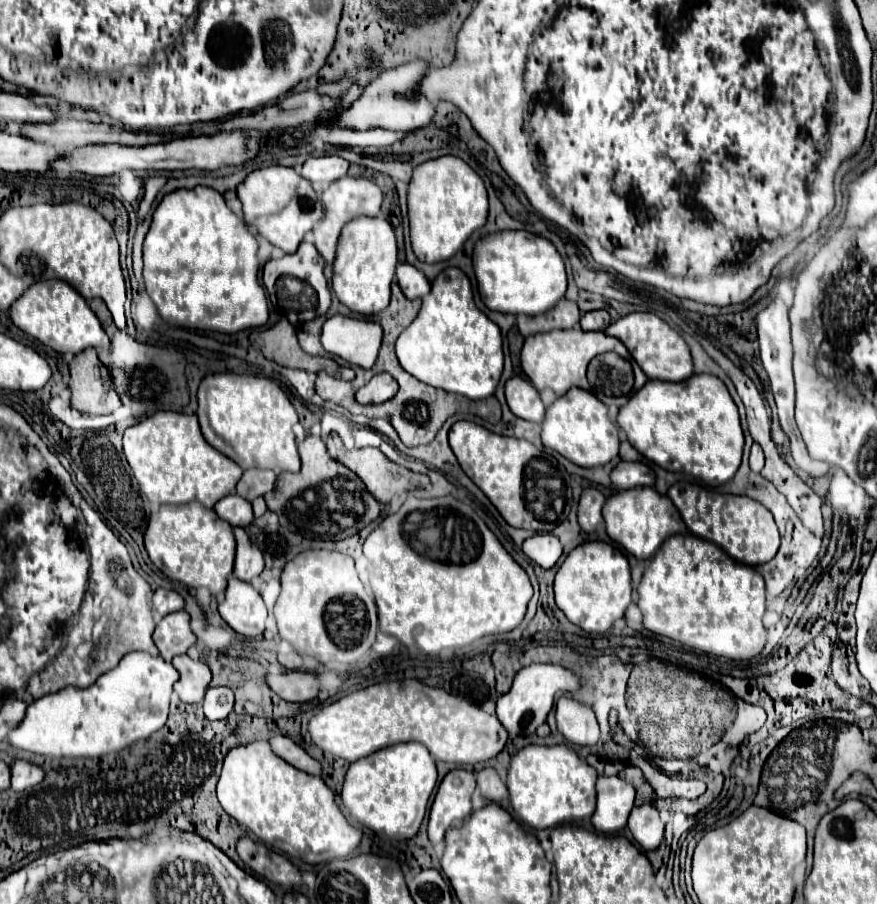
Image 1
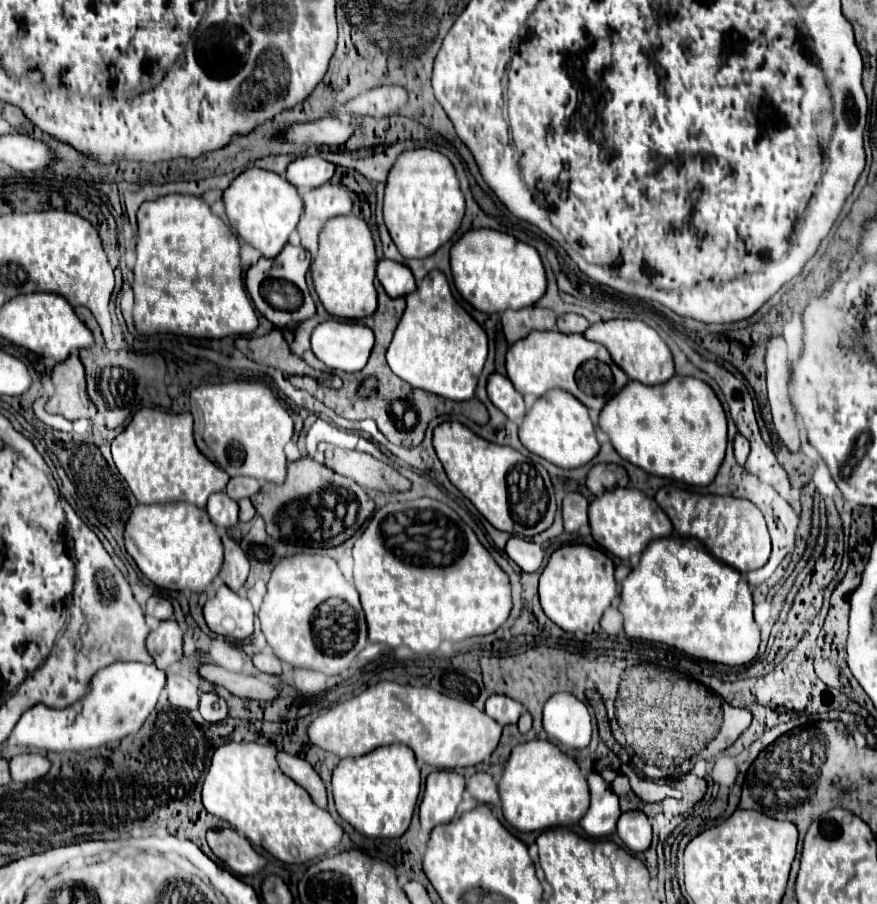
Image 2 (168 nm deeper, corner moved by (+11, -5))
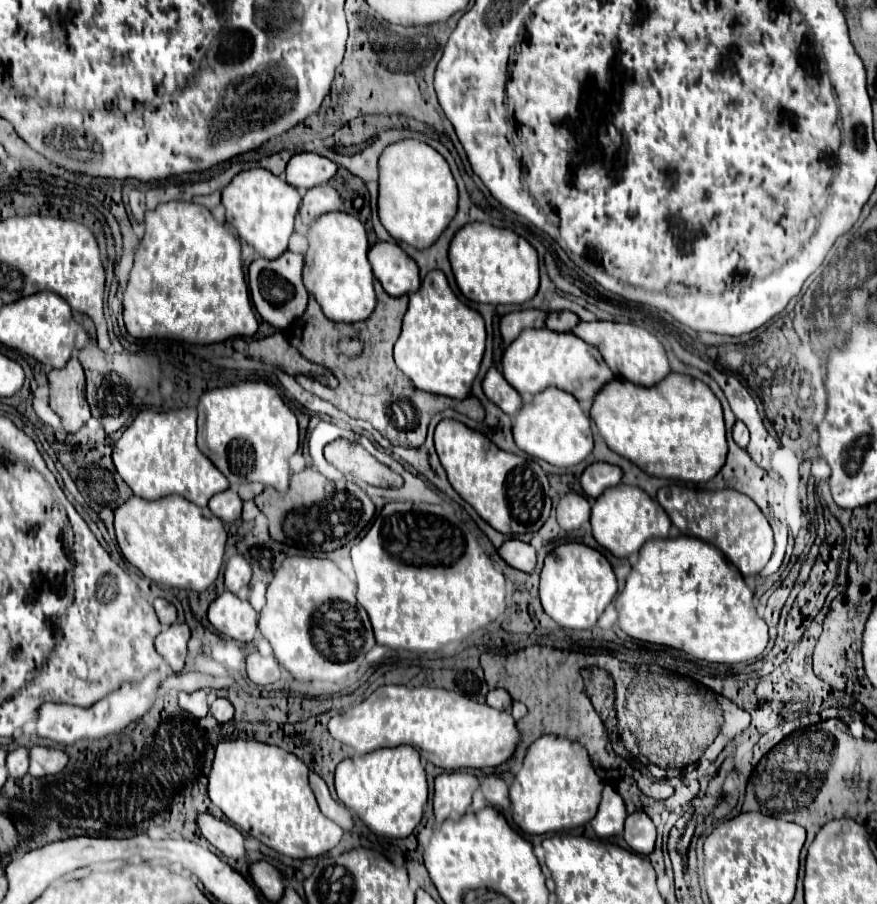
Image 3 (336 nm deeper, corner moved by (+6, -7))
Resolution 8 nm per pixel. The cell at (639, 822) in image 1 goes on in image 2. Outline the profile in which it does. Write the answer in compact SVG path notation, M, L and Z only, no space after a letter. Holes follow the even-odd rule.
M642 811L622 813L618 819L618 835L630 851L634 853L646 851L652 841L652 827L648 817Z

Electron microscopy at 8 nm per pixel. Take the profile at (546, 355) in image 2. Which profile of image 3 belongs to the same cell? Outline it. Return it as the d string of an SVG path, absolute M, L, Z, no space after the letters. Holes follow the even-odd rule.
M523 329L523 333L503 353L503 375L509 381L509 385L513 385L519 393L533 393L535 395L547 387L563 389L579 401L579 405L583 407L585 413L589 413L591 403L593 403L595 395L603 389L603 385L607 385L609 381L615 379L609 365L603 361L601 353L593 345L585 343L583 339L575 337L573 333L555 333L549 329Z

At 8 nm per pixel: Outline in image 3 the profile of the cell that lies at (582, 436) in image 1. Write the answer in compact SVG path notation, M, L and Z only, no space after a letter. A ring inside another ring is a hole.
M545 389L539 395L519 393L523 407L515 415L513 421L513 437L521 451L531 457L543 459L555 467L573 467L585 461L593 451L593 435L591 421L579 409L579 403L571 393L563 393L561 389Z

